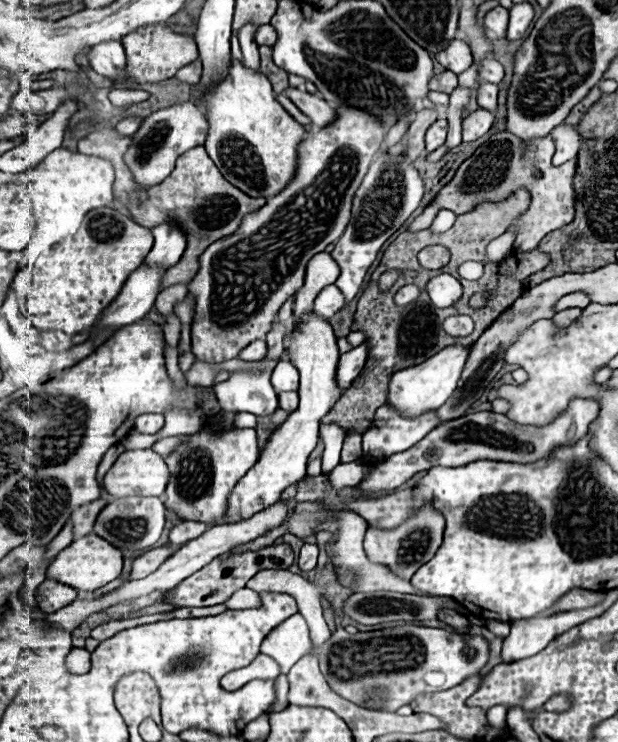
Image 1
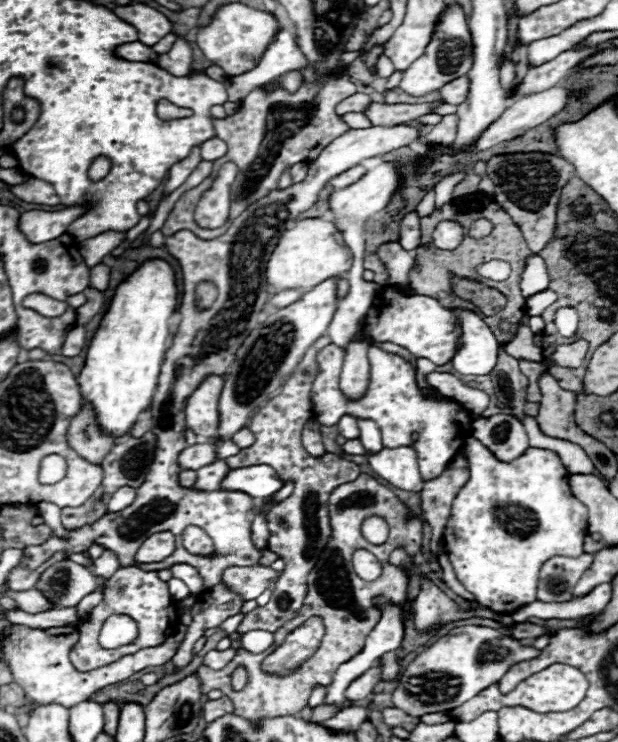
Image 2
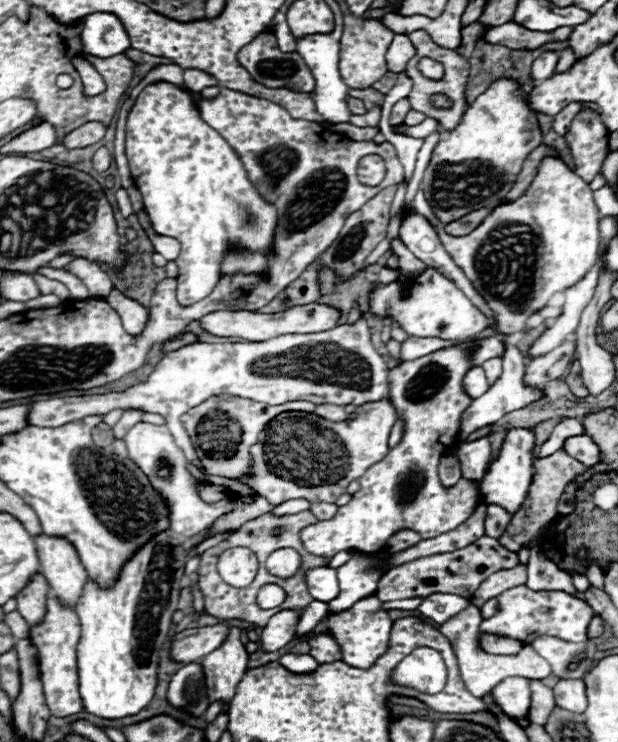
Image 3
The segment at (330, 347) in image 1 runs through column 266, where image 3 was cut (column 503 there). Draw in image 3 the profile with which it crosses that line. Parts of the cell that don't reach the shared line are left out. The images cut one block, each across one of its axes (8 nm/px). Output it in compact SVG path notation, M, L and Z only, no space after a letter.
M512 428L506 438L504 444L500 448L498 458L490 464L490 470L486 472L486 476L480 482L480 496L486 504L498 504L504 506L510 514L514 514L522 500L528 494L528 486L530 486L530 478L532 478L532 458L534 458L534 434L526 428Z

